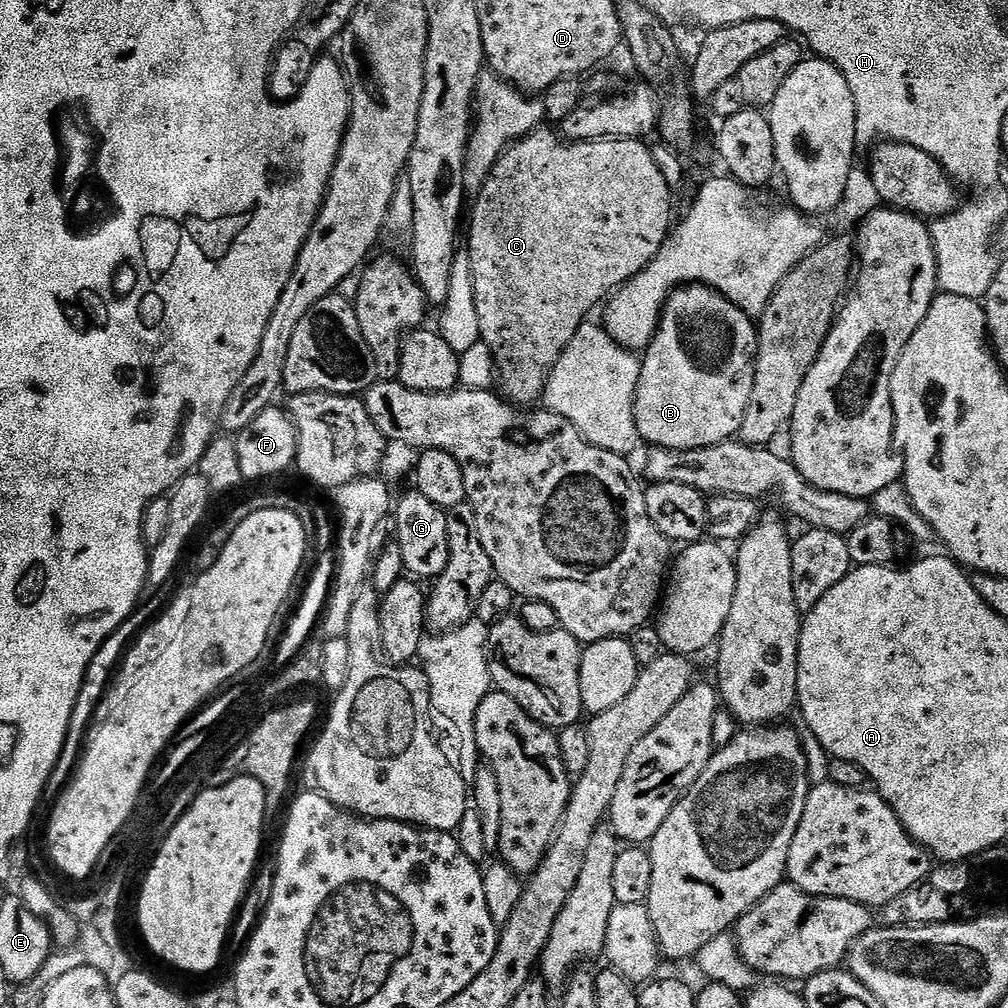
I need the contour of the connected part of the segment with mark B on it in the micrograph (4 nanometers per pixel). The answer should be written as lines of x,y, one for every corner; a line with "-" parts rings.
686,284
676,288
668,295
668,301
660,315
660,324
652,336
648,347
643,349
640,361
640,377
636,391
636,435
652,448
669,448
689,452
695,448
709,448
720,444
723,440
731,440
739,433
742,418
746,414
746,402
750,402
750,390
754,390
754,370
756,369
756,346
758,343
758,328
753,317
746,315
734,302
730,302
721,292
708,288
705,284

